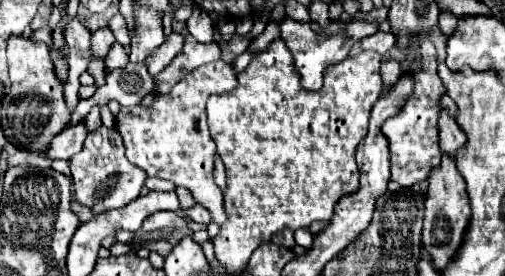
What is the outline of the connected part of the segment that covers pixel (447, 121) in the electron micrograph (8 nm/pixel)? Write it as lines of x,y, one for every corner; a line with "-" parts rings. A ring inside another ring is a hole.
445,96
441,100
443,104
443,112
439,116
439,148
443,154
455,158
457,152
465,146
467,136
463,134
463,130
457,122
457,106
455,102

